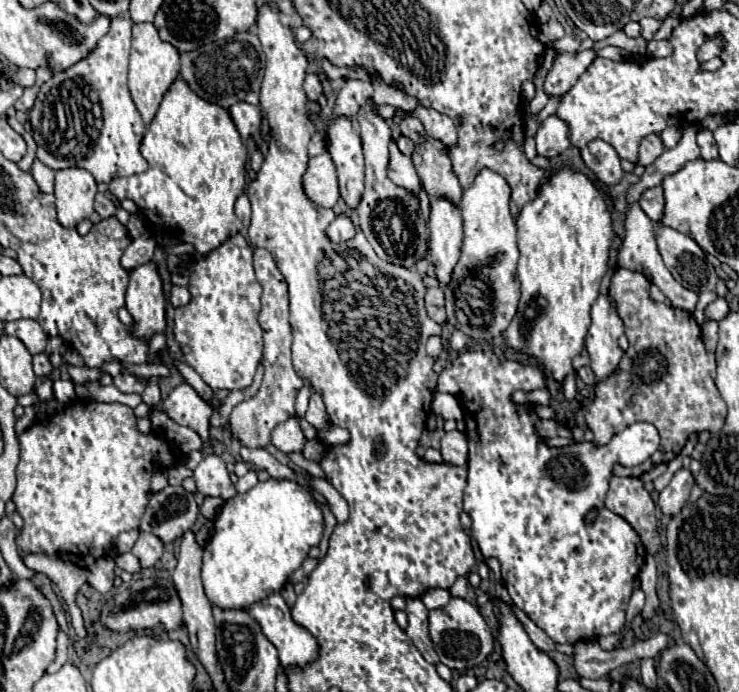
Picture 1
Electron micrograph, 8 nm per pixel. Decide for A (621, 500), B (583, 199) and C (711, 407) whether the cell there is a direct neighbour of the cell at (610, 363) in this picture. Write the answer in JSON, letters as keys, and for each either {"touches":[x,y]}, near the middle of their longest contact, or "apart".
{"A":"apart","B":{"touches":[590,322]},"C":{"touches":[617,312]}}

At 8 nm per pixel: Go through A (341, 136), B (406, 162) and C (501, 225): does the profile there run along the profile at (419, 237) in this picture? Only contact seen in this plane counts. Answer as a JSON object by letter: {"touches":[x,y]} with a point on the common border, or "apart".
{"A":{"touches":[364,172]},"B":{"touches":[391,179]},"C":"apart"}

